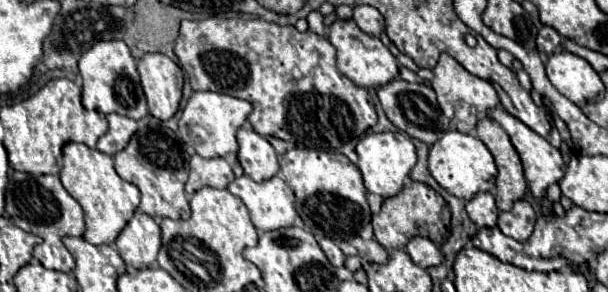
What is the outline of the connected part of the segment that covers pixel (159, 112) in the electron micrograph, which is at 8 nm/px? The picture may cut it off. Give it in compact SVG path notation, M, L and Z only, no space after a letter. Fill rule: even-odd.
M146 53L138 61L138 73L150 115L160 121L170 119L182 99L182 69L162 53Z

